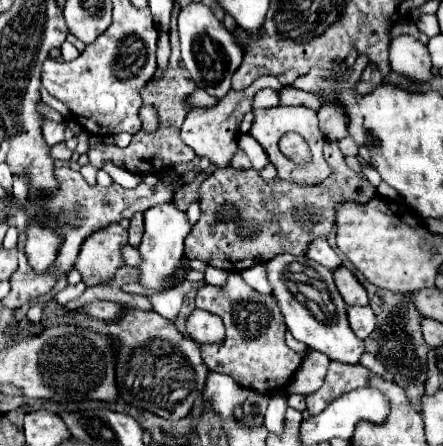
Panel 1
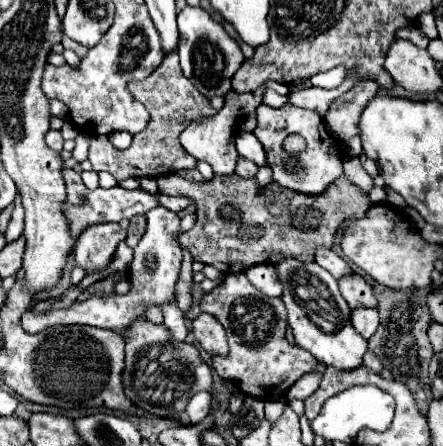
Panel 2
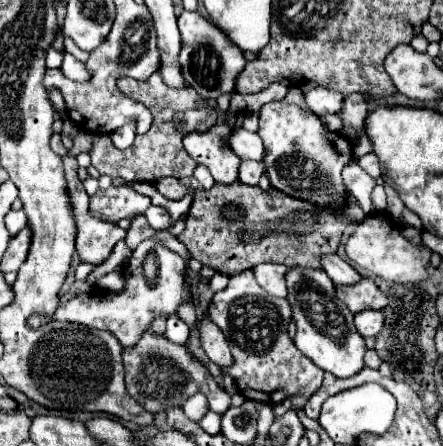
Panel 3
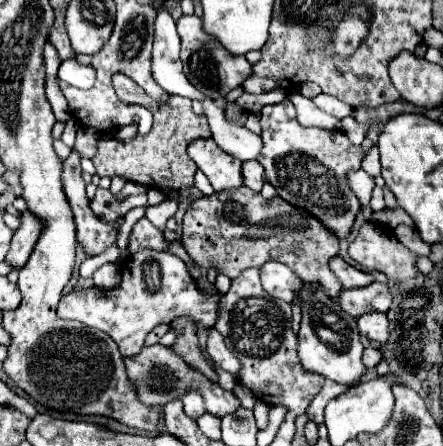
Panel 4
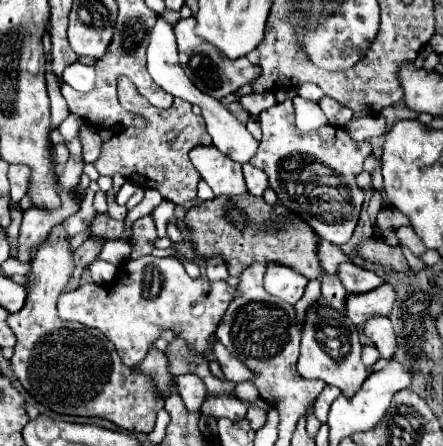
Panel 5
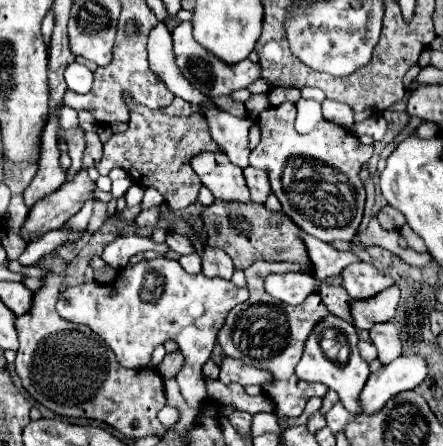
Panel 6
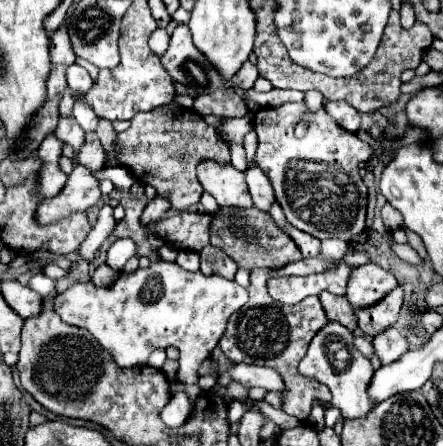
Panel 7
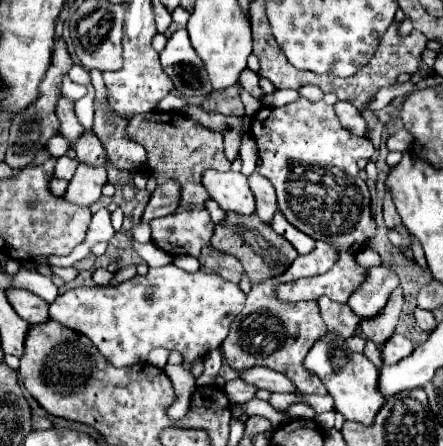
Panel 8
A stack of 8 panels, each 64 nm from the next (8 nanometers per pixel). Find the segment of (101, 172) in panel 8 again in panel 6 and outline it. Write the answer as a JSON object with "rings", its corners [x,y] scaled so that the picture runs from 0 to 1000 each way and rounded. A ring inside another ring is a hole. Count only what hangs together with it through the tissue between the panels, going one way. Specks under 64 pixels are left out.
{"rings":[[[185,381],[167,395],[167,404],[144,408],[126,430],[86,448],[68,466],[63,489],[45,511],[54,538],[72,538],[77,529],[99,529],[113,516],[135,511],[158,484],[167,484],[185,466],[199,444],[212,444],[212,422],[217,413],[199,399],[194,381]]]}

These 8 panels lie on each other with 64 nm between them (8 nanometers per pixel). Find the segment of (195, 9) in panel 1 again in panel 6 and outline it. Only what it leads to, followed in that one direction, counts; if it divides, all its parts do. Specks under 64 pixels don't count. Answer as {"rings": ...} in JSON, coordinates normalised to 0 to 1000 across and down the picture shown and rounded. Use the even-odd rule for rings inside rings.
{"rings":[[[406,49],[393,67],[388,67],[388,85],[393,85],[393,126],[397,126],[397,143],[406,148],[411,166],[442,193],[451,197],[451,206],[460,206],[465,215],[515,215],[528,202],[555,197],[560,188],[578,184],[587,175],[587,148],[564,139],[564,135],[546,135],[533,143],[510,143],[501,135],[492,135],[492,126],[483,126],[474,112],[456,108],[456,99],[447,99],[433,81],[433,49]]]}

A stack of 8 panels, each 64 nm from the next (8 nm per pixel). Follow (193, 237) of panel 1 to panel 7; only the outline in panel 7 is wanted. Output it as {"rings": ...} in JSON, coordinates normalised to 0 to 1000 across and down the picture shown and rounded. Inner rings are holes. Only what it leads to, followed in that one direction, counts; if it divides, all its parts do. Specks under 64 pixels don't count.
{"rings":[[[492,466],[488,480],[479,480],[474,498],[474,547],[506,561],[537,601],[573,601],[573,596],[605,596],[628,601],[659,583],[677,583],[682,565],[668,552],[668,543],[623,507],[614,484],[605,475],[569,466]],[[731,655],[731,695],[740,717],[758,717],[790,740],[804,740],[804,709],[795,682],[786,682],[781,664],[754,664],[745,655]]]}

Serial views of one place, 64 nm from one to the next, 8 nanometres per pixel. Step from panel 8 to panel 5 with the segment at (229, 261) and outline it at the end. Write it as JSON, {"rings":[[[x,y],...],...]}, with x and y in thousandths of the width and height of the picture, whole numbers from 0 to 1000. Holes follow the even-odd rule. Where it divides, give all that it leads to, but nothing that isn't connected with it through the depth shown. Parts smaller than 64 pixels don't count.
{"rings":[[[479,578],[479,583],[470,583],[470,587],[465,587],[465,614],[470,614],[470,628],[479,628],[479,632],[515,623],[510,592],[501,587],[501,578]]]}

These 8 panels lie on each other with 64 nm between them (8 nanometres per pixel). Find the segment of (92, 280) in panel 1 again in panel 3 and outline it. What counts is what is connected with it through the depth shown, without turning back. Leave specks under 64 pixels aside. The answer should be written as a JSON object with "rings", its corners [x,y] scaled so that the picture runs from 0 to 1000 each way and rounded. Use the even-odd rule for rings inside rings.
{"rings":[[[163,350],[144,354],[144,381],[149,381],[149,408],[153,408],[153,430],[163,444],[163,466],[167,466],[167,489],[176,507],[176,529],[172,529],[172,565],[181,574],[181,587],[199,587],[208,596],[230,592],[262,543],[284,534],[284,516],[275,516],[266,502],[253,498],[230,498],[208,484],[199,484],[199,462],[194,462],[194,426],[185,408],[176,404],[176,363]]]}

